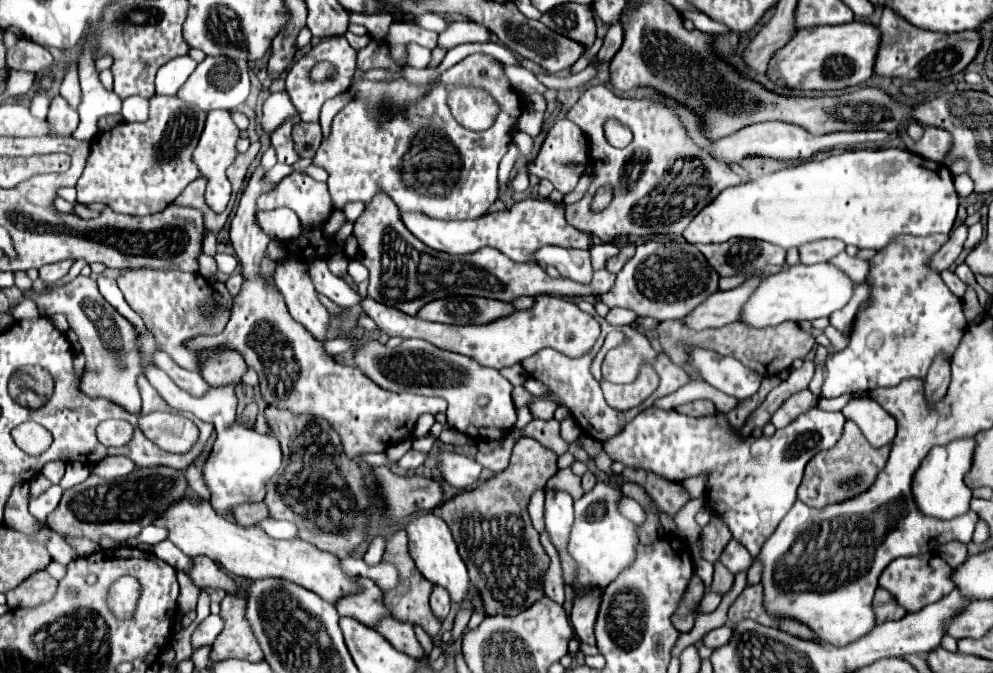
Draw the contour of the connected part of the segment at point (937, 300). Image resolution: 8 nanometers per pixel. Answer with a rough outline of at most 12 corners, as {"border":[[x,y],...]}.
{"border":[[949,236],[869,260],[869,308],[825,362],[823,398],[925,378],[961,298],[927,265]]}

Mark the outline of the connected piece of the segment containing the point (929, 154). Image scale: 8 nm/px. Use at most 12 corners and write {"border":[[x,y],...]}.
{"border":[[925,126],[925,134],[913,142],[901,132],[909,152],[943,162],[951,148],[951,134]]}

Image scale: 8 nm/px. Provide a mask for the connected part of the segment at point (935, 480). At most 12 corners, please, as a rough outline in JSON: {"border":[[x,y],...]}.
{"border":[[973,438],[933,448],[913,474],[917,508],[963,516]]}

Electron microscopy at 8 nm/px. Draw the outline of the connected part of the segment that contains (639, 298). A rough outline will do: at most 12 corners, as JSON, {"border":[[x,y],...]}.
{"border":[[683,238],[637,246],[603,302],[685,318],[719,290]]}

